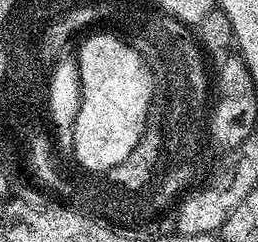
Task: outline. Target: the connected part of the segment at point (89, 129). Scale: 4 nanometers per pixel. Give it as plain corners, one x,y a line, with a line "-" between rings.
95,33
80,49
77,49
79,70
79,89
82,101
76,113
75,126
72,128
73,157
79,165
91,165
91,169
111,166
119,157
129,155
141,139
146,126
147,112
150,109
148,92
152,86
147,76
151,74
143,57
124,41
122,36
111,33

